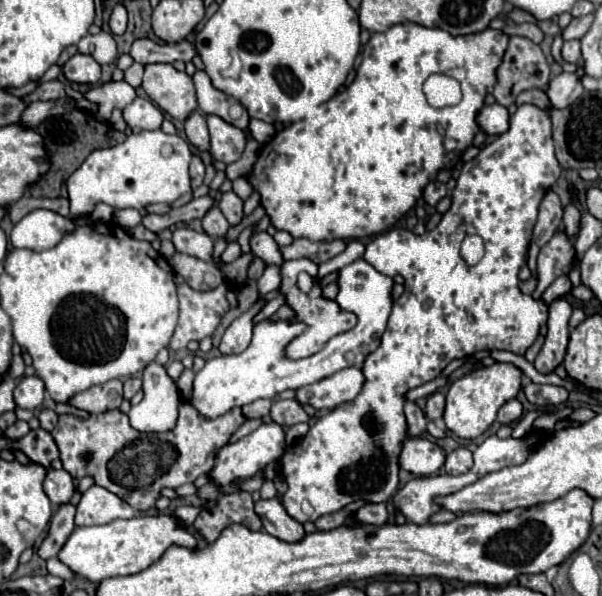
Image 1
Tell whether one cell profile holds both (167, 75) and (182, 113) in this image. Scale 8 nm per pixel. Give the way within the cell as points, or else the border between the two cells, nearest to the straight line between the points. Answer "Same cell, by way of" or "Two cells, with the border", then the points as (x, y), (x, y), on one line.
Same cell, by way of (177, 94)

